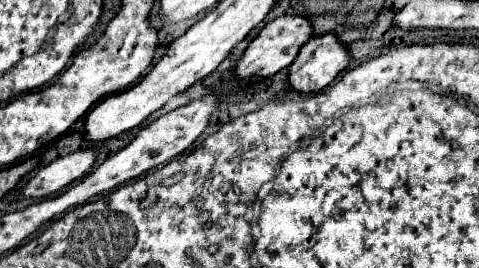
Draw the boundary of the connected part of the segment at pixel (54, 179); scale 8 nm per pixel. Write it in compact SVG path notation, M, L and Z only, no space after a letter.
M95 148L77 150L63 158L53 160L49 166L43 166L23 188L25 198L43 198L51 192L57 192L75 180L81 180L89 168L95 164L99 152Z

